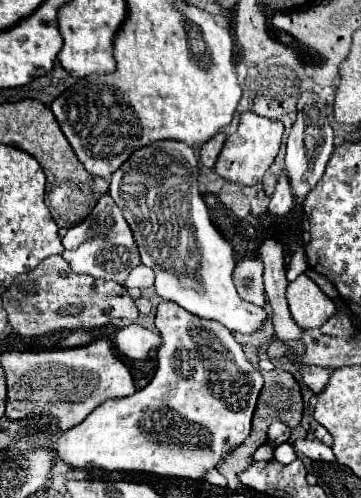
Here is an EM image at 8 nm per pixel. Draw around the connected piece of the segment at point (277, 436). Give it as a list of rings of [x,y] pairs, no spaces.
[[[274,421],[270,427],[268,427],[268,445],[276,447],[284,441],[290,441],[290,427],[282,421]]]

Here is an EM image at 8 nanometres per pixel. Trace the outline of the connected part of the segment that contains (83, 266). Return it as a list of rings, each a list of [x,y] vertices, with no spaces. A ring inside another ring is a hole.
[[[104,195],[82,223],[68,229],[66,237],[62,239],[62,245],[64,245],[62,257],[66,259],[70,269],[74,273],[90,275],[94,279],[104,279],[104,281],[126,279],[128,273],[140,265],[140,255],[132,239],[132,231],[124,221],[122,211],[110,199],[110,195]]]

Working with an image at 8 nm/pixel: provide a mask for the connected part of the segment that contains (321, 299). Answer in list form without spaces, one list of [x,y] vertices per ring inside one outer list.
[[[304,273],[288,283],[288,305],[292,319],[302,329],[322,327],[336,311],[332,299],[326,297]]]

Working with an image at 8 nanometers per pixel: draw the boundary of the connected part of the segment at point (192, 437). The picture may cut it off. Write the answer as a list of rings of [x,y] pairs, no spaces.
[[[162,301],[158,305],[158,311],[156,311],[156,327],[158,327],[158,331],[162,335],[162,347],[158,349],[158,369],[156,369],[156,375],[150,381],[150,385],[146,385],[144,389],[136,391],[134,395],[130,395],[126,399],[110,399],[110,401],[102,403],[94,413],[90,413],[86,417],[86,421],[82,421],[74,429],[54,433],[46,447],[56,449],[58,457],[62,461],[66,461],[66,463],[70,463],[74,467],[80,467],[80,469],[98,467],[98,469],[106,469],[106,471],[144,471],[144,473],[156,473],[156,475],[166,475],[166,477],[202,479],[208,469],[216,467],[218,461],[230,449],[238,447],[246,439],[246,435],[250,433],[250,421],[252,421],[252,413],[254,413],[254,407],[256,407],[256,399],[258,399],[258,393],[262,389],[262,375],[252,367],[252,363],[248,363],[248,359],[246,359],[240,343],[234,339],[234,335],[226,327],[222,327],[222,323],[196,317],[196,315],[188,313],[186,309],[182,309],[182,307],[178,307],[178,305],[170,303],[170,301]]]

